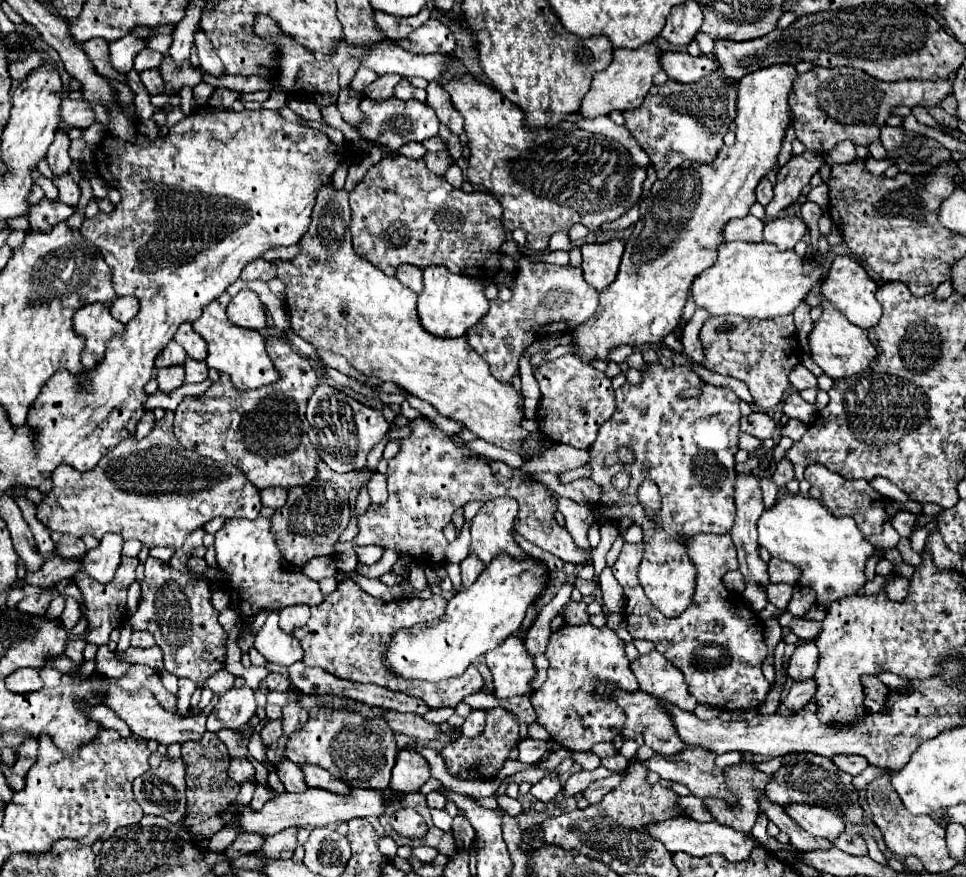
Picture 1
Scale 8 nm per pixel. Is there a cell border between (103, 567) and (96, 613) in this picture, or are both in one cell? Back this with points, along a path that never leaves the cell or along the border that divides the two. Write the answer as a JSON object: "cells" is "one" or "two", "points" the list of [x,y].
{"cells":"two","points":[[79,574],[89,576],[100,584],[110,583],[115,576],[116,570],[119,568],[122,557]]}

